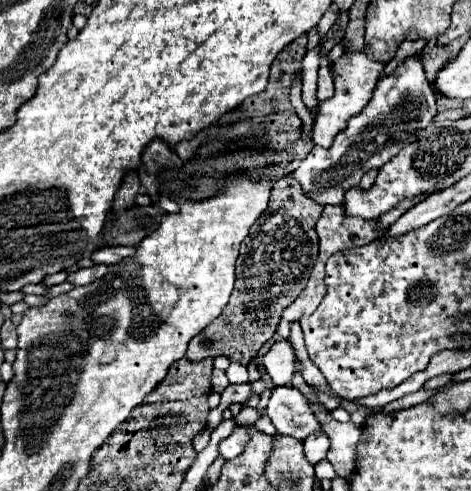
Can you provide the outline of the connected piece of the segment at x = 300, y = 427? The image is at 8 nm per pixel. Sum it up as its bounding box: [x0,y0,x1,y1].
[267,388,321,440]

